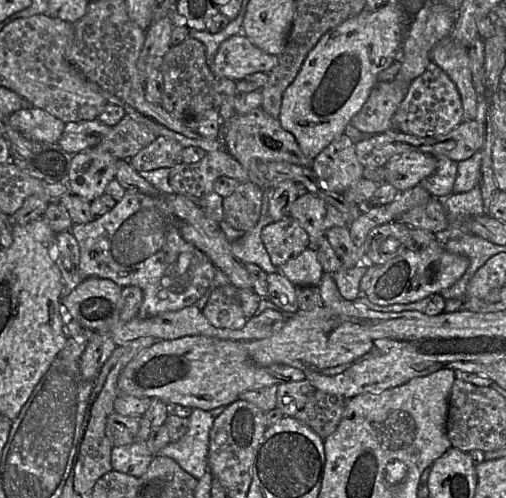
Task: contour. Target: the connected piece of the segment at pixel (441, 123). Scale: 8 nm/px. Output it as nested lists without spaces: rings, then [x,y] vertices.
[[[430,62],[426,70],[415,78],[393,115],[396,131],[417,137],[446,134],[463,122],[463,108],[457,86],[436,63]]]

